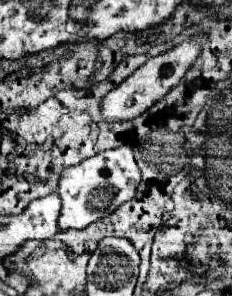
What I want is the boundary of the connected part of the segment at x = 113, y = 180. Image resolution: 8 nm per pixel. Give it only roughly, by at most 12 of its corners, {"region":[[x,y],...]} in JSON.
{"region":[[128,145],[64,169],[60,231],[86,229],[136,195]]}

